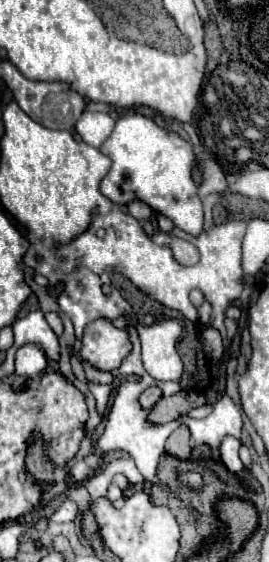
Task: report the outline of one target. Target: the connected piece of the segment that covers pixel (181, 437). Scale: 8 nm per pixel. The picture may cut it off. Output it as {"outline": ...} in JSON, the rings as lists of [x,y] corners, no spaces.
{"outline":[[[180,426],[168,442],[168,452],[180,460],[188,460],[190,458],[190,432],[186,426]]]}

